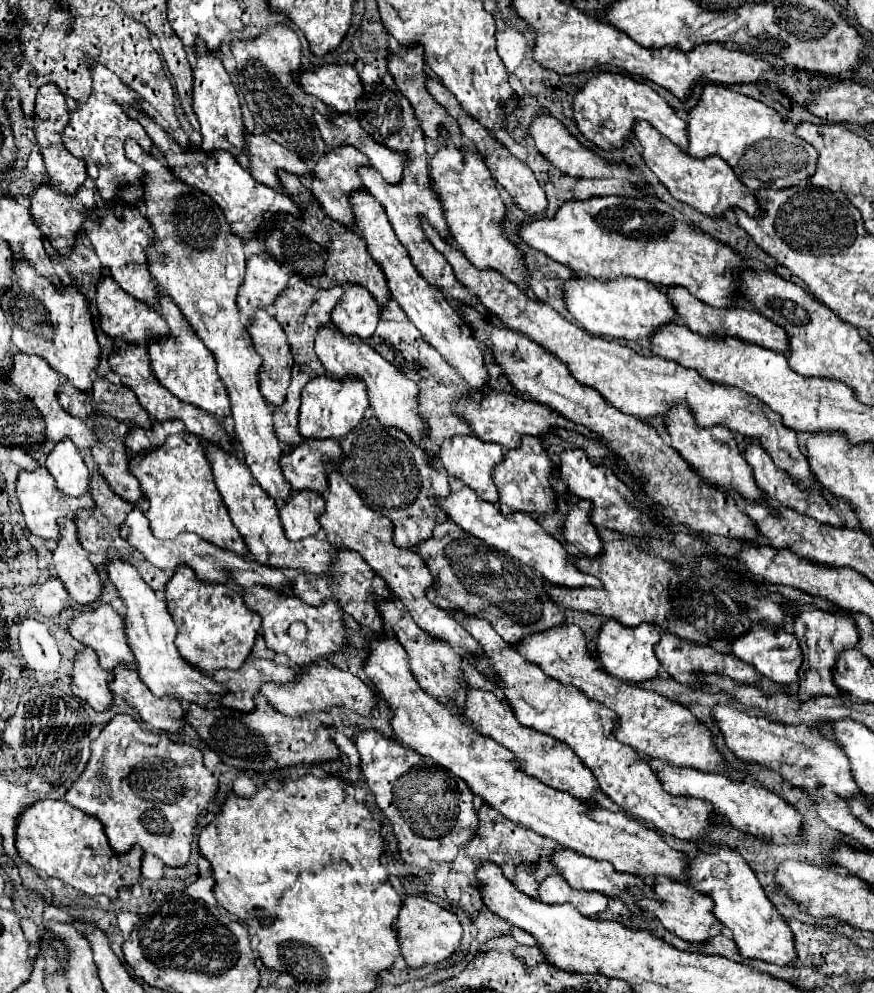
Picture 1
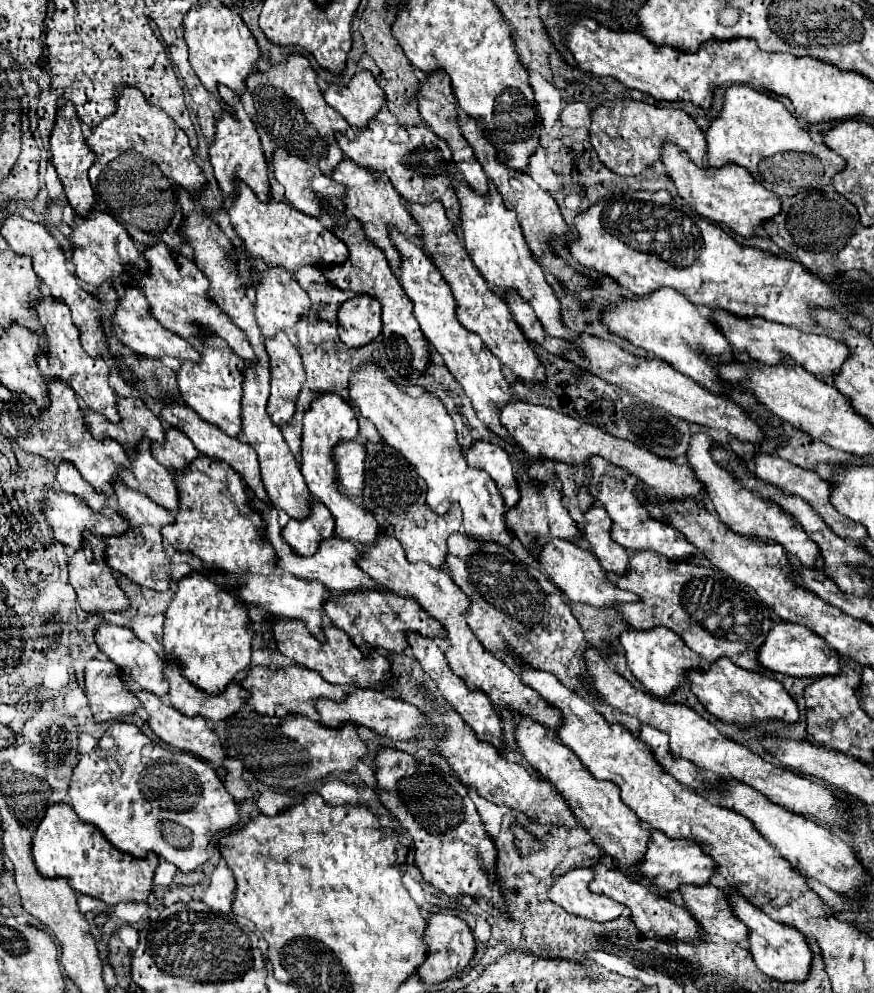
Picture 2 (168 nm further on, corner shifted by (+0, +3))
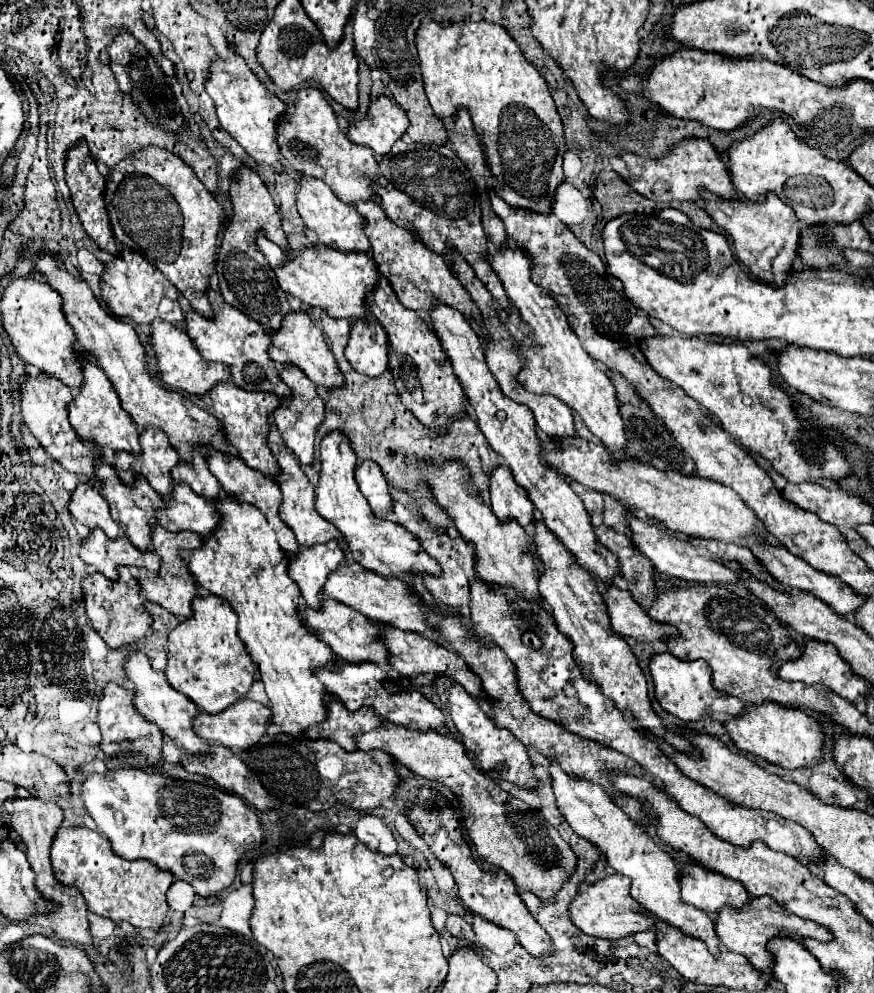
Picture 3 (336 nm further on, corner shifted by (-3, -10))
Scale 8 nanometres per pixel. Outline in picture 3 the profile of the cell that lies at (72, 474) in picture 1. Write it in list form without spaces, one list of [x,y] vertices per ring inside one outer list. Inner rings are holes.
[[[79,484],[69,504],[71,516],[89,530],[101,528],[111,540],[121,536],[121,526],[111,518],[107,500],[91,484]]]

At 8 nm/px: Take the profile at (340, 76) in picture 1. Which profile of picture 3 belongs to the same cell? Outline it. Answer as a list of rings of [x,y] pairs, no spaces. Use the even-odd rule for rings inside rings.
[[[379,96],[371,102],[367,116],[355,126],[349,126],[347,136],[355,144],[369,146],[377,156],[387,156],[391,146],[407,132],[407,126],[409,118],[405,110],[387,96]]]

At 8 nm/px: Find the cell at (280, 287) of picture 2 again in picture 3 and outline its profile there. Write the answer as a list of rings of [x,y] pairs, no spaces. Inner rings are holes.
[[[291,312],[285,316],[281,330],[277,330],[273,334],[273,346],[271,346],[269,356],[277,364],[297,366],[299,370],[303,370],[303,374],[309,380],[313,380],[317,386],[323,386],[325,390],[335,390],[345,384],[343,374],[333,358],[333,352],[329,350],[329,346],[325,342],[321,328],[317,324],[313,324],[305,312]]]

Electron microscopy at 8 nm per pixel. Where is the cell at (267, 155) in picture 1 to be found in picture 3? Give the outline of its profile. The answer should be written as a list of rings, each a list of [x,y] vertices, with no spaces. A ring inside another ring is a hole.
[[[303,176],[301,182],[297,182],[297,210],[305,222],[305,226],[317,234],[321,242],[325,242],[329,248],[341,250],[341,252],[355,252],[355,250],[369,250],[371,244],[363,232],[365,218],[349,204],[343,204],[323,180],[311,180]]]

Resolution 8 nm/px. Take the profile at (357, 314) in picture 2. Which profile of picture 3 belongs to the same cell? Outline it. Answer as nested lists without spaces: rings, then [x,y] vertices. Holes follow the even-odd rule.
[[[375,318],[367,320],[367,324],[353,324],[345,358],[353,370],[365,376],[381,376],[389,370],[387,332]]]

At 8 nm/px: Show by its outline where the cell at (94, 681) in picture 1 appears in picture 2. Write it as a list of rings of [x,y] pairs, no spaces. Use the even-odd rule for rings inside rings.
[[[88,661],[84,683],[88,705],[98,723],[124,717],[140,707],[140,701],[128,691],[126,683],[118,677],[116,665],[112,661]]]

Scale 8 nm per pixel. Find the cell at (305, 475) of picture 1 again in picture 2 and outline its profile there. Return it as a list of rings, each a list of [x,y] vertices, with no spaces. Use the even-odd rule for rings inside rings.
[[[340,441],[332,449],[332,459],[340,491],[348,497],[360,495],[360,487],[364,483],[364,445],[356,441]]]

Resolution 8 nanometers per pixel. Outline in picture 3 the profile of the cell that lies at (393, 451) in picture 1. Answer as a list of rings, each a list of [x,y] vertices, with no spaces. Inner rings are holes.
[[[395,502],[395,518],[399,520],[401,526],[405,526],[409,532],[413,532],[417,536],[417,540],[421,542],[421,546],[427,550],[427,554],[431,554],[439,566],[443,568],[443,574],[441,576],[427,576],[427,574],[421,574],[425,578],[425,584],[427,584],[427,590],[431,592],[431,596],[441,604],[441,606],[447,606],[447,608],[465,608],[469,606],[469,582],[473,578],[477,578],[477,572],[475,572],[475,550],[471,548],[471,544],[467,544],[463,538],[449,538],[447,534],[441,534],[435,530],[431,530],[431,526],[425,522],[421,524],[417,516],[413,516],[409,510],[405,510],[403,504]]]

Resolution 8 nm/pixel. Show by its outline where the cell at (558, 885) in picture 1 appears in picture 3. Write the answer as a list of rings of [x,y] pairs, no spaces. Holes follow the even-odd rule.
[[[611,874],[599,882],[583,888],[579,892],[579,896],[571,902],[571,908],[569,908],[575,926],[579,926],[589,936],[609,938],[609,940],[617,940],[617,938],[625,938],[629,934],[651,930],[655,926],[653,914],[631,898],[629,886],[631,886],[631,880],[627,876]]]

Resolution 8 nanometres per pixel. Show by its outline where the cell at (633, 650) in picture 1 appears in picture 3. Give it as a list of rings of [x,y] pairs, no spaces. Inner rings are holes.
[[[663,652],[663,654],[655,654],[651,658],[649,670],[653,676],[653,684],[655,684],[655,698],[659,700],[661,708],[683,722],[699,722],[701,718],[705,718],[707,714],[713,714],[713,712],[723,712],[727,716],[745,714],[745,704],[739,698],[733,698],[733,696],[717,690],[711,684],[709,668],[707,668],[707,664],[703,664],[703,660],[687,662],[687,660],[679,660],[677,656],[673,656],[669,652]]]

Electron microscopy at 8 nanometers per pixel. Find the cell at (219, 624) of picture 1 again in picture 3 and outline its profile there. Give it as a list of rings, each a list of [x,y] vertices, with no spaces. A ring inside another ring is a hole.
[[[197,596],[193,600],[193,616],[169,634],[167,648],[169,662],[165,676],[169,684],[191,698],[203,712],[217,714],[245,698],[255,680],[257,664],[237,636],[237,616],[219,596]]]

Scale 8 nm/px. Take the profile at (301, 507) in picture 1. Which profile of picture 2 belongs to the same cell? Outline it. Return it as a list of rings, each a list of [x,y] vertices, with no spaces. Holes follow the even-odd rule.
[[[310,501],[308,507],[310,507],[310,511],[308,511],[308,515],[306,515],[304,519],[290,519],[288,525],[282,529],[284,541],[286,541],[294,551],[298,551],[300,555],[314,555],[318,543],[334,533],[332,513],[330,513],[320,501]]]

